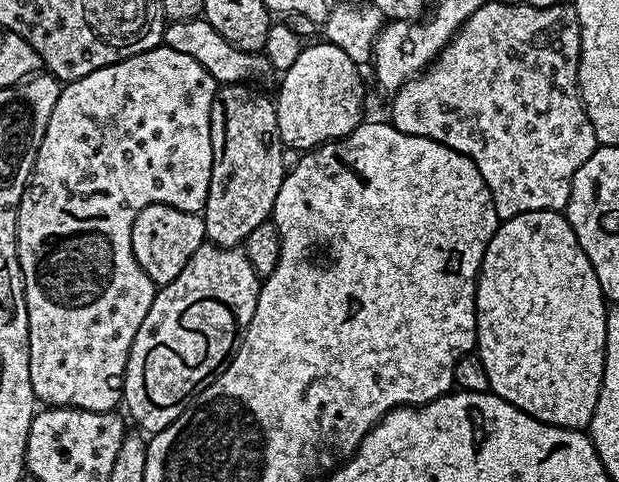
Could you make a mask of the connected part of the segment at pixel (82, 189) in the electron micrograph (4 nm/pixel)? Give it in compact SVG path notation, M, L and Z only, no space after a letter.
M161 44L161 45L159 45L159 46L155 46L155 48L154 48L154 49L152 49L152 50L148 50L148 51L146 51L146 53L144 53L144 54L139 54L139 55L138 55L138 56L130 56L130 57L129 57L129 58L127 58L127 59L126 59L126 60L122 60L122 61L121 61L121 62L115 62L115 63L114 63L114 64L110 64L110 65L109 65L109 66L107 66L107 67L106 67L106 68L98 68L98 72L90 72L90 76L82 76L82 77L81 77L81 78L79 78L79 79L78 79L78 80L74 80L74 81L73 81L73 82L69 82L69 83L67 83L67 85L65 85L65 86L64 86L64 87L63 87L63 89L61 89L61 92L60 92L60 95L59 95L59 96L58 96L58 104L54 104L54 112L50 112L50 120L49 120L49 121L48 121L48 123L47 123L47 124L46 124L46 136L42 136L42 144L41 144L41 145L40 145L40 147L39 147L39 148L38 148L38 156L37 156L37 157L36 157L36 163L35 163L35 164L34 164L34 168L33 168L33 169L32 169L32 177L31 177L31 179L30 179L30 181L29 181L29 183L28 183L28 187L26 187L26 188L25 188L25 189L24 189L24 195L22 195L22 196L21 196L21 198L20 198L20 204L19 204L19 206L17 206L17 207L16 207L16 251L17 251L17 252L18 252L18 260L19 260L19 261L20 261L20 271L21 271L21 272L22 272L22 276L23 276L23 277L24 277L24 295L25 295L25 296L26 296L26 312L27 312L27 313L28 313L28 339L29 339L29 340L30 340L30 384L31 384L31 385L32 385L32 387L33 387L33 388L34 388L34 392L35 392L35 393L36 393L36 396L37 396L37 399L39 399L39 401L40 401L40 402L41 402L41 403L43 403L43 405L44 405L44 406L45 406L45 407L50 407L50 406L72 406L72 407L73 407L73 408L74 408L74 409L75 409L75 410L89 410L89 411L90 411L90 412L112 412L112 411L115 411L115 410L116 410L116 409L117 409L117 407L116 407L116 405L117 405L117 406L118 406L118 407L119 407L119 406L120 406L120 405L121 405L121 402L122 402L122 391L123 391L123 388L124 388L124 373L125 373L125 372L126 372L126 364L127 364L127 363L128 363L128 357L129 357L129 356L130 356L130 348L131 348L131 347L132 347L132 345L133 345L133 344L134 344L134 336L138 336L138 328L142 328L142 320L146 320L146 312L150 312L150 304L151 304L151 303L152 303L152 301L154 301L154 300L155 300L155 299L156 299L156 292L157 292L157 289L158 289L158 288L157 288L157 287L156 287L156 286L155 286L155 284L154 284L154 283L153 283L153 282L152 282L152 281L151 281L151 280L150 280L150 276L146 276L146 272L142 272L142 268L141 268L141 267L140 267L140 265L139 265L139 264L138 264L138 260L137 260L137 259L136 259L136 257L135 257L135 256L134 256L134 252L133 252L133 251L132 251L132 229L133 229L133 228L134 228L134 220L135 220L135 219L136 219L136 217L137 217L137 216L138 216L138 212L142 212L142 208L146 208L146 207L147 207L147 206L149 206L149 205L150 205L150 204L154 204L154 203L155 203L155 202L167 202L167 203L171 203L171 202L172 202L172 201L173 201L173 200L180 200L180 199L176 199L176 198L196 198L196 200L203 200L203 198L205 198L205 197L206 197L206 196L207 196L207 194L208 194L208 189L209 189L209 188L210 188L210 172L211 172L211 171L212 171L212 141L211 141L211 140L210 140L210 112L211 112L211 111L212 111L212 105L213 105L213 104L214 104L214 96L215 96L215 95L216 95L216 91L217 91L217 89L218 89L218 82L217 82L217 79L214 79L214 78L212 78L212 77L211 77L211 76L210 76L210 72L206 72L206 68L202 68L202 64L198 64L198 60L194 60L194 59L193 59L193 58L191 58L191 57L190 57L190 56L185 56L185 55L184 55L184 54L183 54L183 53L182 53L182 52L174 52L174 51L173 51L173 50L172 50L172 49L171 49L171 48L170 48L170 47L169 47L169 46L165 46L165 45L163 45L163 44Z

